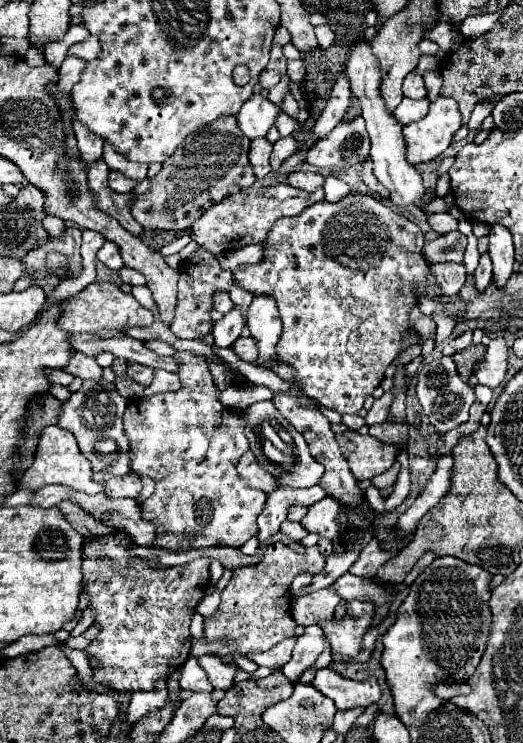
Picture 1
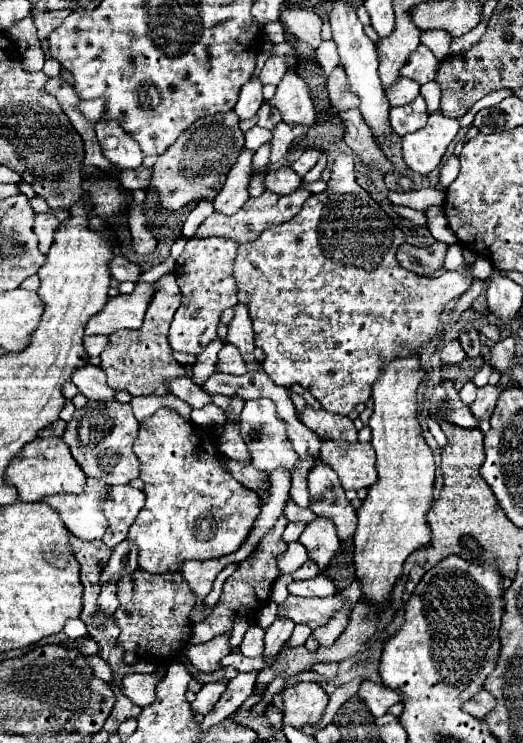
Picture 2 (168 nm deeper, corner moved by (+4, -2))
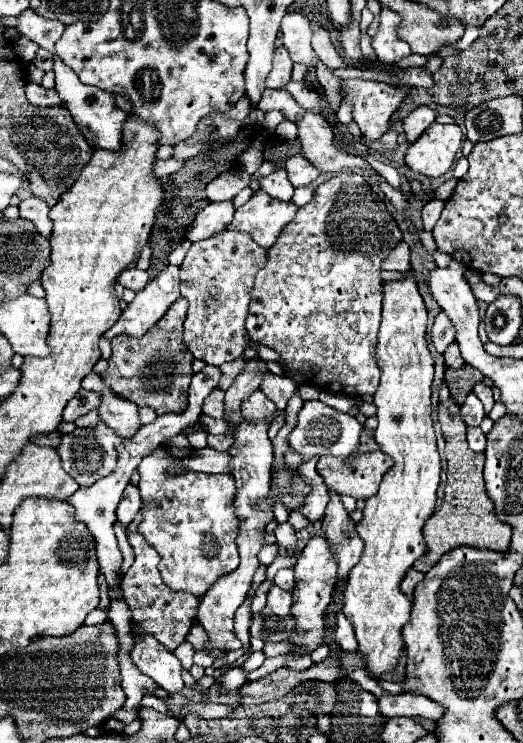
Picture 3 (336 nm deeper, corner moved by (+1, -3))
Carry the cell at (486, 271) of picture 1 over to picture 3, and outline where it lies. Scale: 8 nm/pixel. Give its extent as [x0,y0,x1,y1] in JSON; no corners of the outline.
[429,312,455,354]

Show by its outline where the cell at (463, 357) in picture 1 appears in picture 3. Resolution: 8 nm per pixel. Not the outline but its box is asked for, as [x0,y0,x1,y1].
[445,366,485,406]

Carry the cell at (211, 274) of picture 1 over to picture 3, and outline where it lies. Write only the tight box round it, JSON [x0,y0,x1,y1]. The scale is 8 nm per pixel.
[181,230,267,366]

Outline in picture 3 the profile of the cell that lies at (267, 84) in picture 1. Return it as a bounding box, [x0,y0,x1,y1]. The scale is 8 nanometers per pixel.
[265,48,293,88]

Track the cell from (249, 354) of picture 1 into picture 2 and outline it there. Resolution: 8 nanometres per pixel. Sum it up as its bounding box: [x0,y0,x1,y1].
[218,343,244,375]

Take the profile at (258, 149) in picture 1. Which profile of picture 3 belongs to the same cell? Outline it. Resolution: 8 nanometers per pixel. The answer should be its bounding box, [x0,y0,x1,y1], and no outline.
[187,202,235,242]

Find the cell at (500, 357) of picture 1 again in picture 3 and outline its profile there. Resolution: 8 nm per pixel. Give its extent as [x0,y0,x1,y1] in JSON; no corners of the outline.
[461,392,485,428]

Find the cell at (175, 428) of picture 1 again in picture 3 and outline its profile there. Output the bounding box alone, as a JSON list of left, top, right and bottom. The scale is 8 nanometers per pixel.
[139,446,239,598]

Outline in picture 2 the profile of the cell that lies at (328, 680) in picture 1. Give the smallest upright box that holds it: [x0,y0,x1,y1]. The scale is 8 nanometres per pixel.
[356,681,402,717]

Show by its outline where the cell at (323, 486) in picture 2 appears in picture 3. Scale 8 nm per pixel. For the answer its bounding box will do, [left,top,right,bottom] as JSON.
[321,490,363,582]

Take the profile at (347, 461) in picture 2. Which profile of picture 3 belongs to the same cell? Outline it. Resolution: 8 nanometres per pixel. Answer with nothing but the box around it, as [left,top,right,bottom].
[317,452,391,500]

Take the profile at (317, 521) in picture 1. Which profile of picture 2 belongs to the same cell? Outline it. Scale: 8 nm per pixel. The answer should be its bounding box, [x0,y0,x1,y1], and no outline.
[298,517,340,569]

